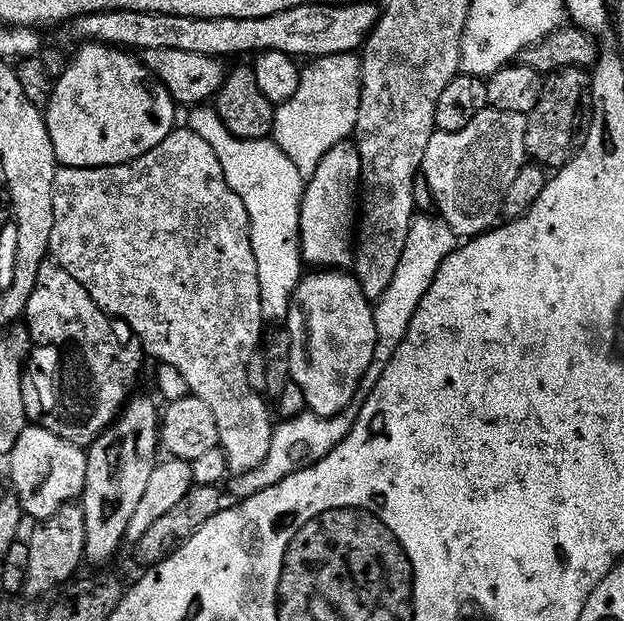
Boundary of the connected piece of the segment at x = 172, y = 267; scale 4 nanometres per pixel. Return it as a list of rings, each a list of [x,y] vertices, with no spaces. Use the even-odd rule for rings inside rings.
[[[186,126],[176,127],[174,132],[169,133],[165,138],[165,142],[161,142],[161,146],[157,146],[153,150],[149,150],[149,154],[145,154],[136,160],[130,160],[128,164],[117,164],[113,168],[65,168],[60,167],[55,173],[55,221],[53,222],[53,234],[51,235],[50,255],[53,257],[54,263],[59,264],[69,274],[73,274],[73,278],[77,278],[77,282],[81,282],[81,286],[85,286],[85,290],[89,290],[89,294],[93,298],[93,302],[97,302],[97,306],[103,309],[108,316],[116,321],[127,320],[129,327],[135,331],[137,339],[143,343],[142,351],[148,357],[152,356],[160,365],[168,364],[173,366],[185,378],[187,390],[190,395],[201,398],[201,402],[205,402],[205,406],[209,406],[209,410],[213,410],[213,418],[217,418],[217,430],[219,431],[219,447],[223,449],[227,456],[227,466],[232,473],[238,474],[248,472],[257,466],[261,466],[261,462],[265,460],[265,454],[269,454],[269,442],[271,441],[271,433],[273,431],[273,423],[271,424],[271,416],[273,420],[273,412],[267,409],[267,404],[263,401],[264,397],[260,393],[255,392],[249,386],[249,374],[247,367],[249,366],[249,358],[253,358],[260,351],[261,341],[265,335],[265,317],[263,314],[263,303],[261,302],[261,282],[257,278],[257,258],[253,254],[253,242],[251,241],[251,223],[249,222],[249,214],[245,202],[241,202],[241,198],[229,186],[229,182],[225,182],[225,170],[221,170],[221,162],[217,162],[217,154],[213,154],[213,146],[209,146],[209,142],[205,142],[205,138],[201,138],[199,134],[193,134],[191,129]]]

